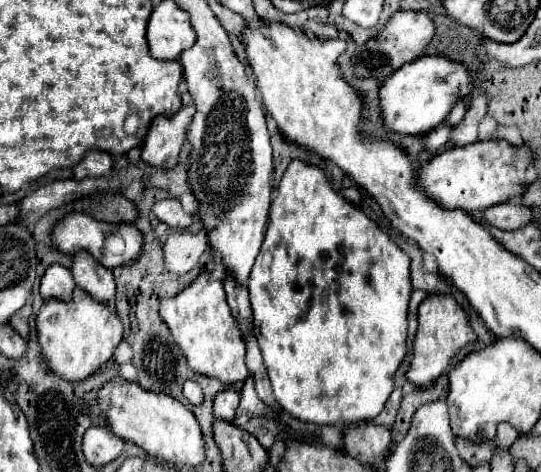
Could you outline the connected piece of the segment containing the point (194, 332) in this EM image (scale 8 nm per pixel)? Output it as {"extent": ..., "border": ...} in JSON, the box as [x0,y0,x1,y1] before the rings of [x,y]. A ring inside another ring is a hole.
{"extent":[159,273,249,383],"border":[[[201,273],[175,297],[163,299],[159,313],[169,327],[173,341],[179,345],[179,349],[183,349],[183,357],[193,373],[215,377],[223,383],[237,383],[249,377],[239,323],[227,305],[221,281],[213,279],[211,273]]]}

